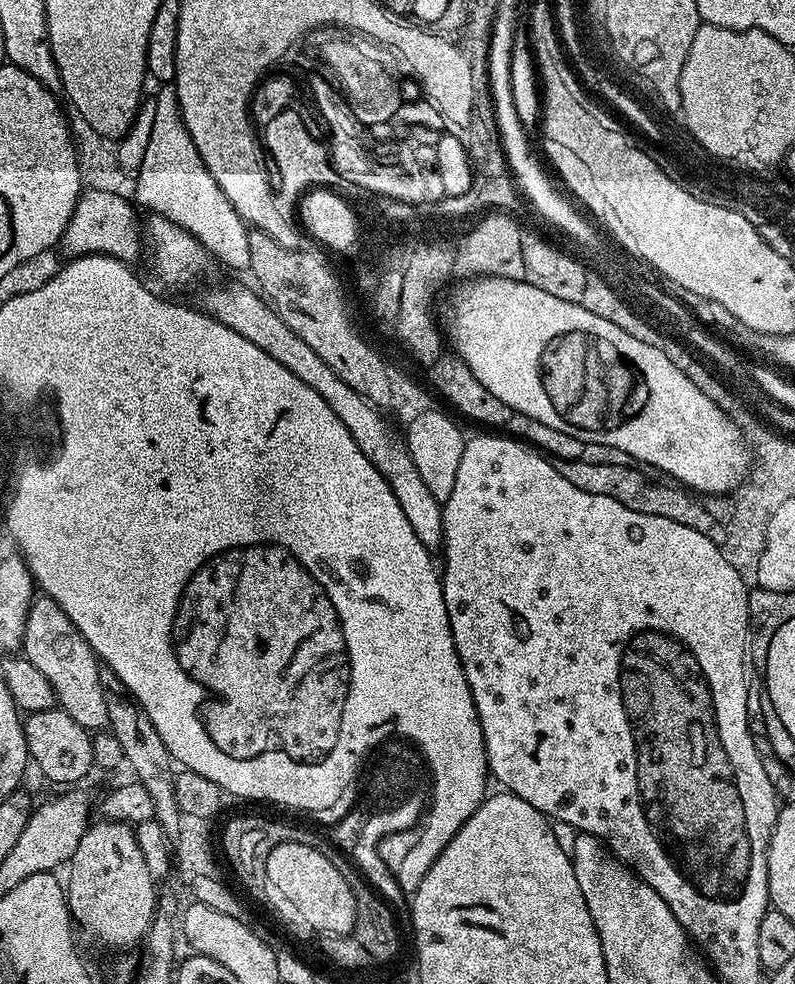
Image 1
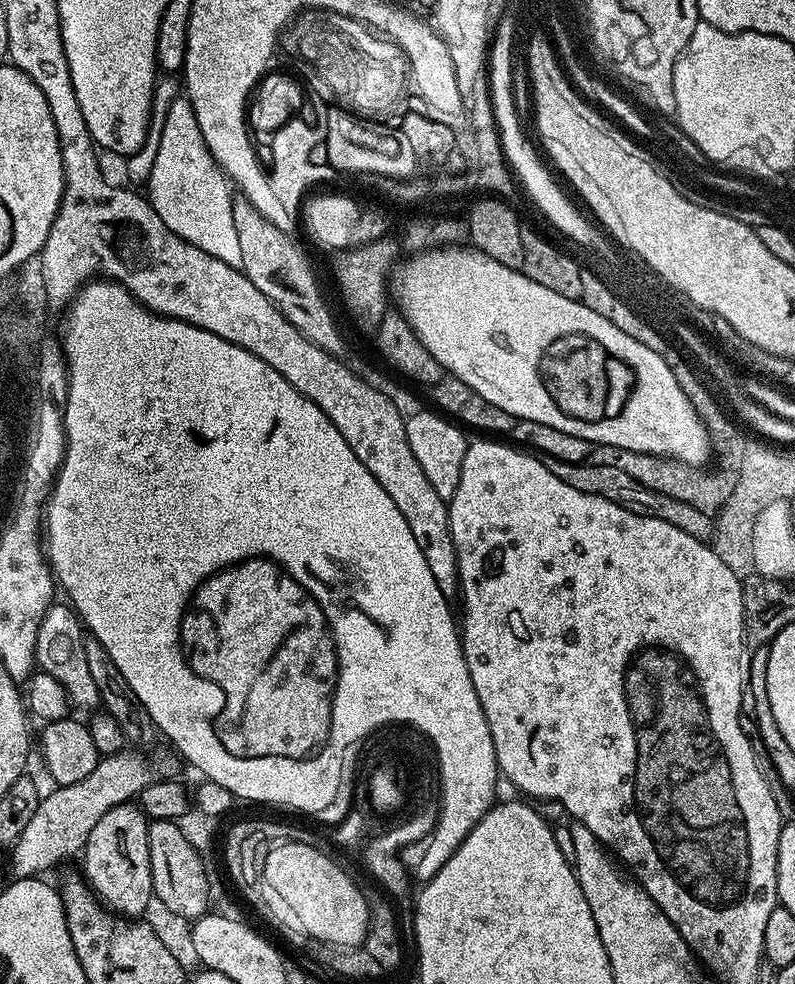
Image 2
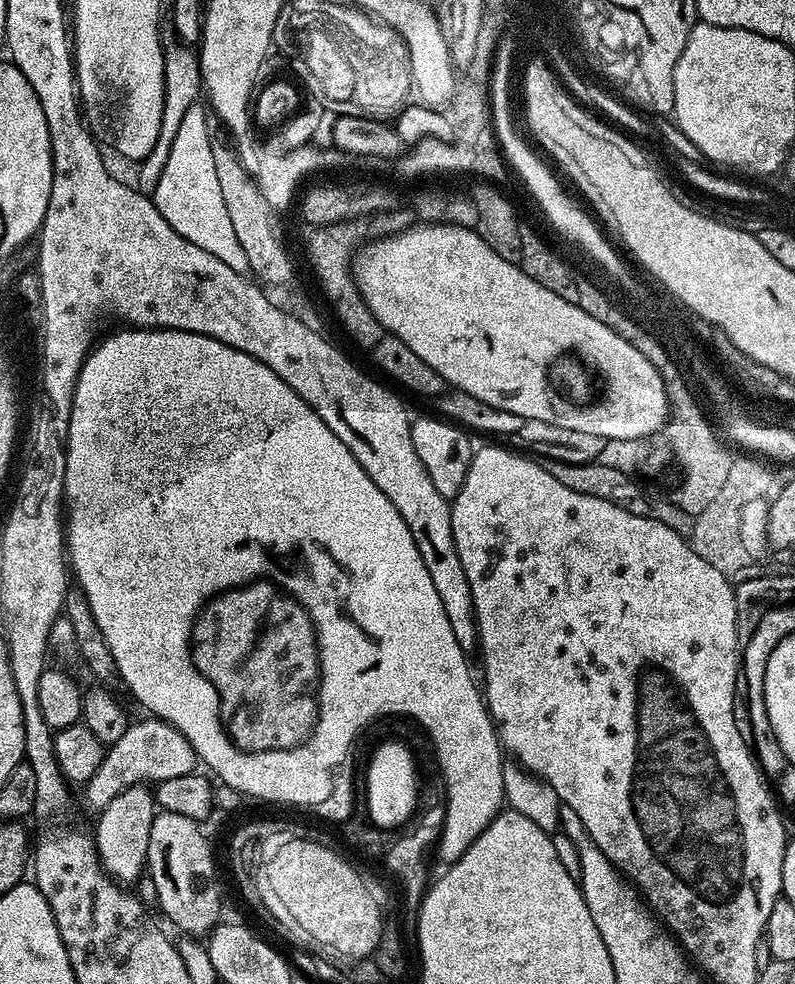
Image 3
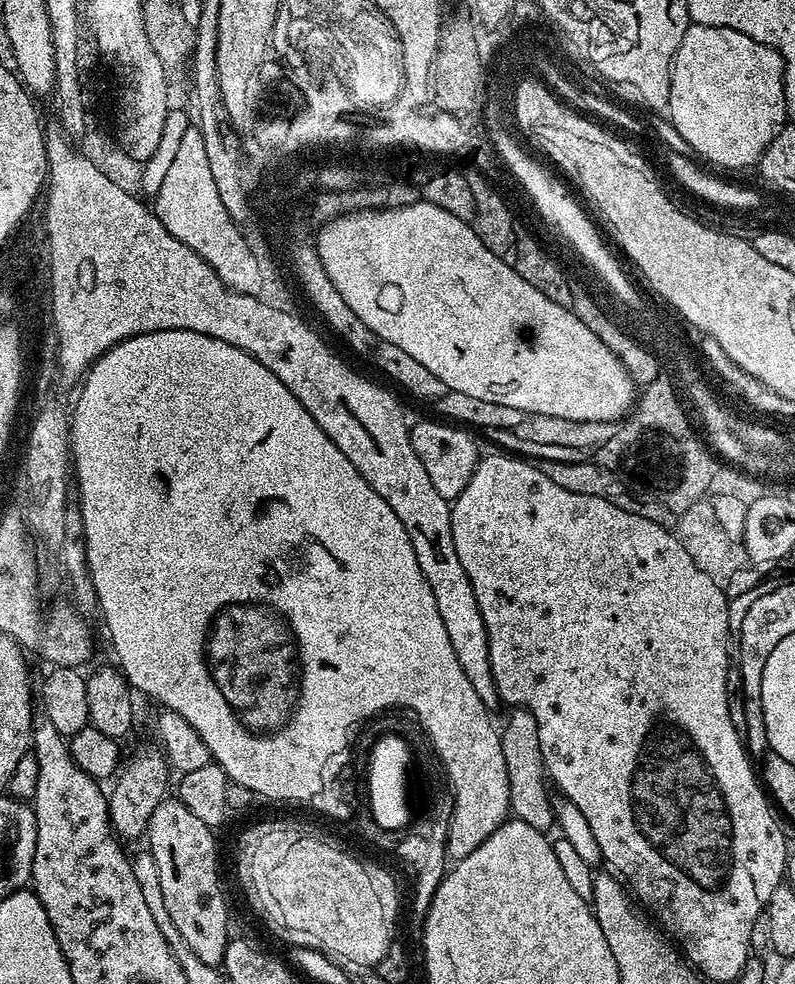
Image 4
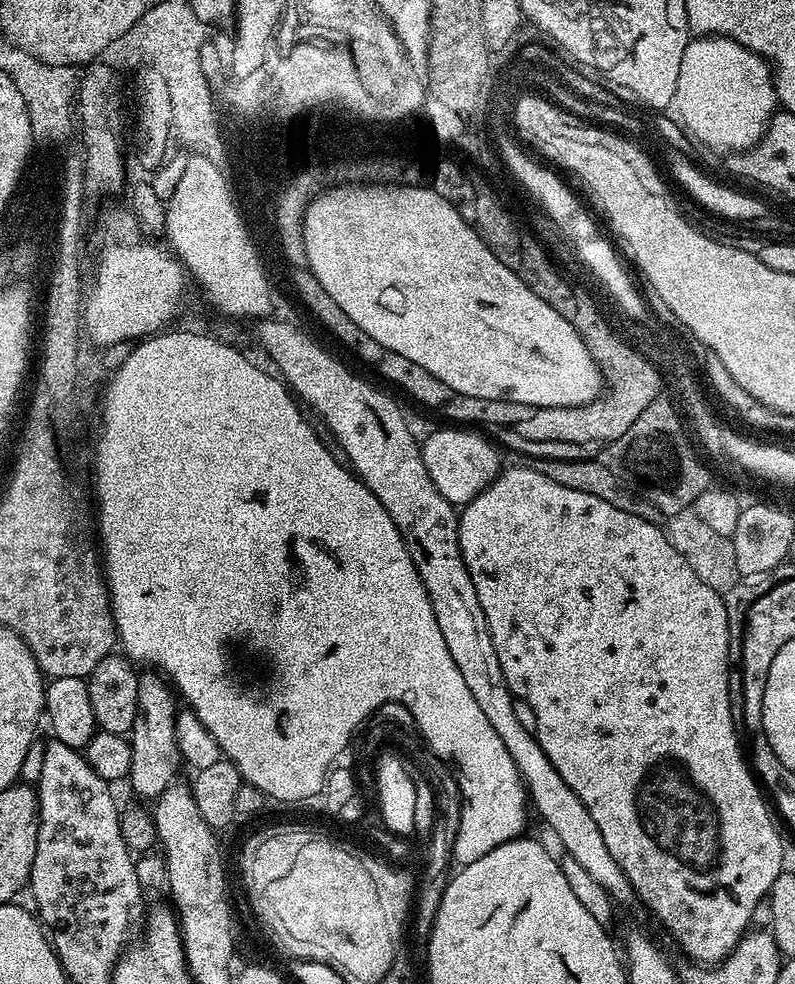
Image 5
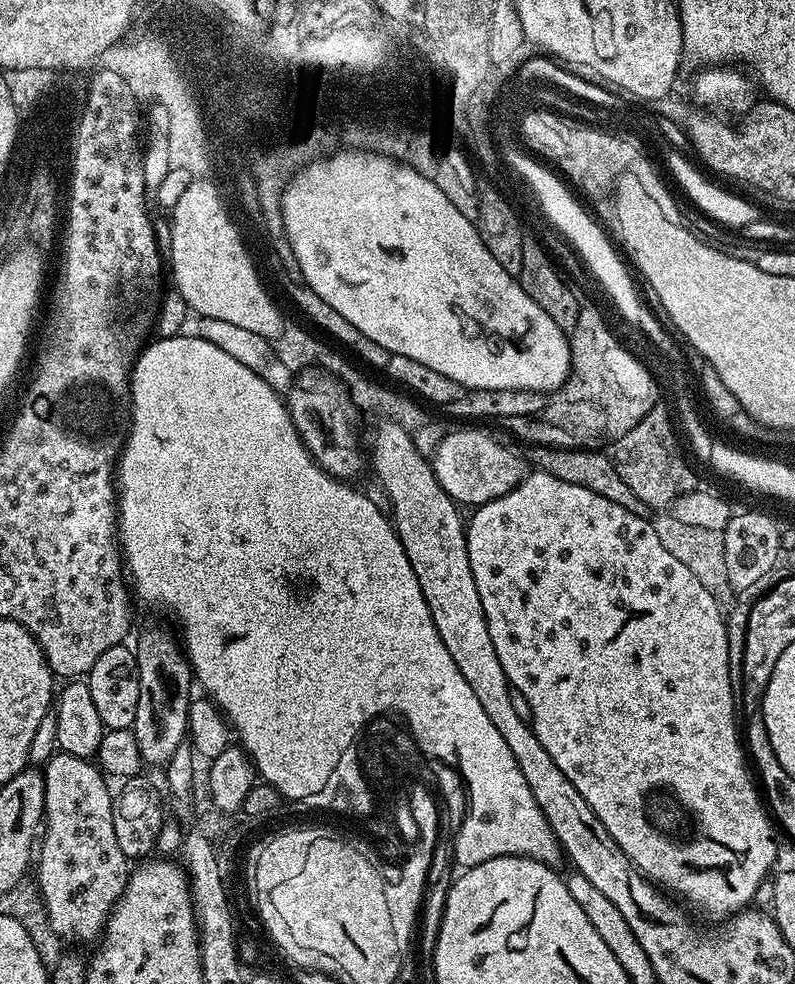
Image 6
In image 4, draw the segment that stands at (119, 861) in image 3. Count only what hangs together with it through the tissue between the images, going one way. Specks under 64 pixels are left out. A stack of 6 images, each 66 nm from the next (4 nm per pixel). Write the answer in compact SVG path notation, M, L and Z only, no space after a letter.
M159 747L140 748L132 756L132 761L125 763L119 769L108 796L108 813L112 830L121 841L136 840L148 831L150 814L169 795L168 772L170 773L169 760Z

